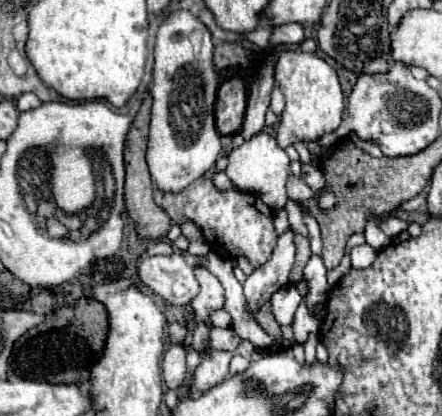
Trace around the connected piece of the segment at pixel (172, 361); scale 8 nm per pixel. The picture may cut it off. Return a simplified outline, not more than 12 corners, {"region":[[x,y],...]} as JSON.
{"region":[[185,348],[163,354],[163,380],[177,390],[185,380]]}

